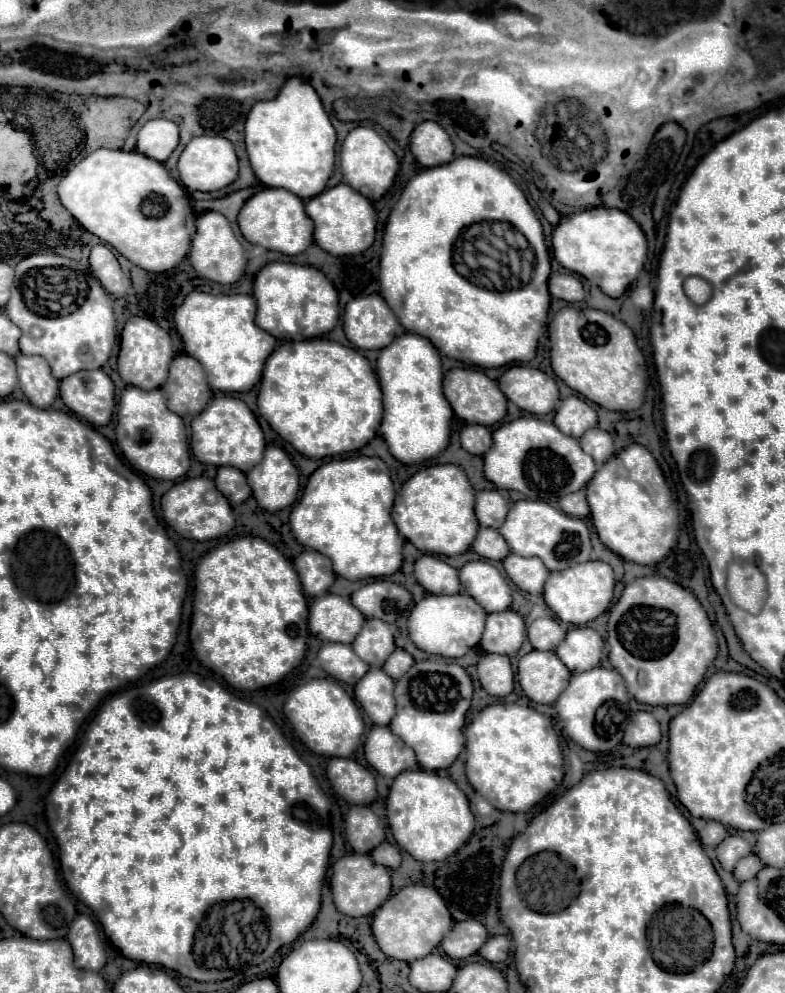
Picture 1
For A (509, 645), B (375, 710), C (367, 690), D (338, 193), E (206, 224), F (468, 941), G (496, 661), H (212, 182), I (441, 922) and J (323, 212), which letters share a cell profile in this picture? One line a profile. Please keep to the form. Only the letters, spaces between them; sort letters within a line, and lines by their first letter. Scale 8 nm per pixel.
A
B C
D J
E
F
G
H
I

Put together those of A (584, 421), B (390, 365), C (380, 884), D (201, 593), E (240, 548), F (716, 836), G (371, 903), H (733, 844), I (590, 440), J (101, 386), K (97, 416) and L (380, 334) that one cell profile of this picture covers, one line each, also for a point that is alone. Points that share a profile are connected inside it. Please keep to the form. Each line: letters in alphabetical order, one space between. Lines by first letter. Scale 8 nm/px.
A
B
C G
D E
F
H
I
J K
L

